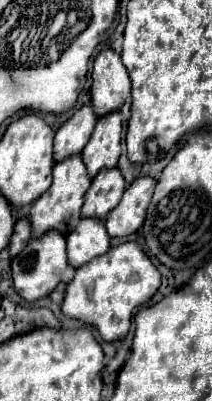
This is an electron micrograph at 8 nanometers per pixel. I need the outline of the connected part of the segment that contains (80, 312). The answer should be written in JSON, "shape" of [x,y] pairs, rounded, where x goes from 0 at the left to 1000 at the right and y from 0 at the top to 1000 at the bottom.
{"shape":[[[594,601],[519,616],[491,636],[358,671],[349,696],[311,716],[292,781],[453,815],[491,850],[585,845],[613,820],[623,786],[745,726],[745,716],[755,681],[708,641],[642,601]]]}

